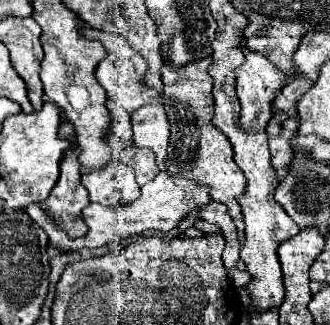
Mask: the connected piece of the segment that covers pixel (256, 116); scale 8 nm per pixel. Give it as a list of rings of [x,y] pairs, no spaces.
[[[245,38],[241,42],[241,48],[245,52],[245,62],[235,70],[237,72],[237,96],[239,96],[239,102],[241,102],[241,120],[239,120],[239,124],[247,132],[249,130],[251,132],[265,132],[265,128],[271,120],[271,104],[281,94],[281,90],[287,82],[287,76],[283,72],[279,72],[279,68],[275,68],[261,54],[247,50]]]

